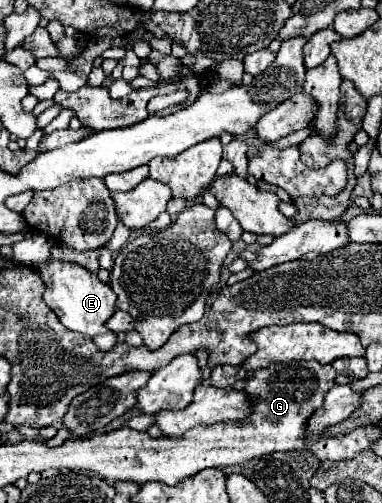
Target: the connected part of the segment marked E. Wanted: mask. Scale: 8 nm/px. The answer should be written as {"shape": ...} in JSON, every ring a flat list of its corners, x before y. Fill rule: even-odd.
{"shape":[[49,260,47,264,37,264,39,276,45,282,45,304,57,314,61,324,73,332,81,332,85,336,99,336,109,334,109,328,105,328,105,322,113,312,117,310,117,296,111,290,109,284,103,284,95,274,91,274,87,268,71,262,57,262]]}

